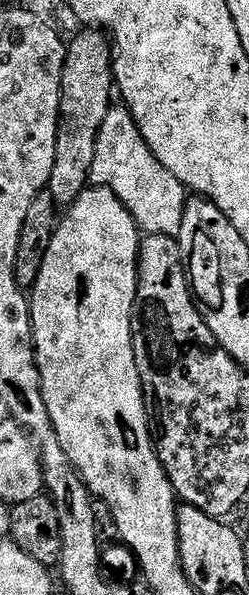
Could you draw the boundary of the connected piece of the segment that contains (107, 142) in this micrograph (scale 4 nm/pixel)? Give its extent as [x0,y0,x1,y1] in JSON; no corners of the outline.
[90,104,188,240]

